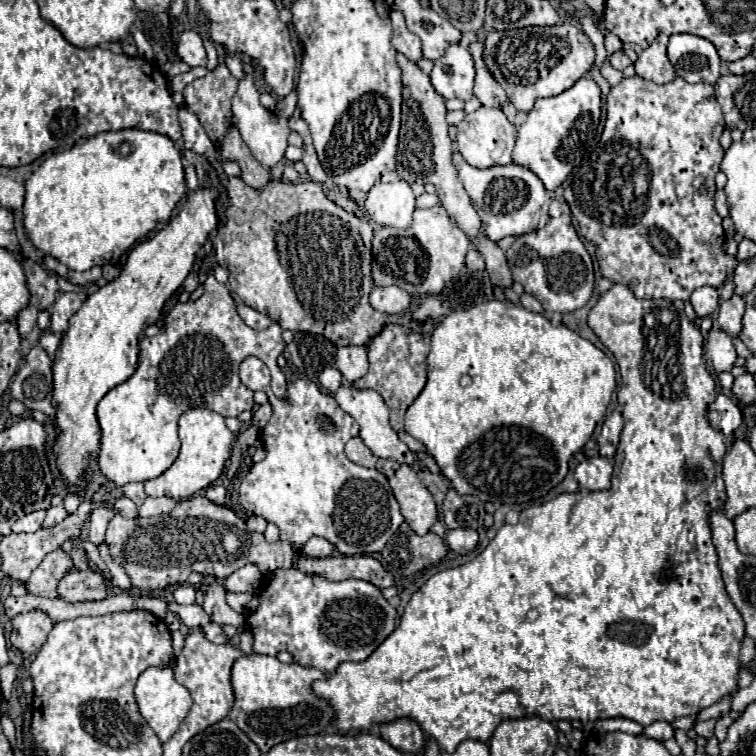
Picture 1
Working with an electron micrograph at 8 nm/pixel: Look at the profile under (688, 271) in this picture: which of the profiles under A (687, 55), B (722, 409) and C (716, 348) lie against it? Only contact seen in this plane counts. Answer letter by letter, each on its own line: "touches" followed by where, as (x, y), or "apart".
A: touches (694, 83)
B: apart
C: apart

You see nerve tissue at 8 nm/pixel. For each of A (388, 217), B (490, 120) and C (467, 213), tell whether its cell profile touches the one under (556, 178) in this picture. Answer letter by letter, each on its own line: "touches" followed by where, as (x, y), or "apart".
A: apart
B: touches (514, 145)
C: apart

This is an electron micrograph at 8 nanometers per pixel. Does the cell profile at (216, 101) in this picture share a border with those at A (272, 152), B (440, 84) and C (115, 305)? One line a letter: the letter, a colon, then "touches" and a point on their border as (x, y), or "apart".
A: touches (231, 100)
B: apart
C: apart

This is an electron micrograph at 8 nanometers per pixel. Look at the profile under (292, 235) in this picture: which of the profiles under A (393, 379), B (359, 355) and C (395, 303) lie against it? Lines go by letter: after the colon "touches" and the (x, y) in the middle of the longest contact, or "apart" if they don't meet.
A: touches (377, 332)
B: touches (352, 344)
C: touches (373, 307)

